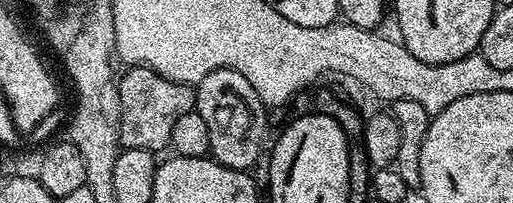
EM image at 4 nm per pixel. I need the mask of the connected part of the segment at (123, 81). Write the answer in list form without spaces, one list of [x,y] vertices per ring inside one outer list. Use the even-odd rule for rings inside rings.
[[[148,67],[126,68],[127,72],[118,76],[119,81],[119,104],[121,105],[121,117],[119,118],[119,141],[124,148],[145,149],[146,151],[162,152],[162,147],[166,148],[173,137],[173,125],[185,113],[195,110],[195,87],[169,81],[161,77],[153,69]]]

